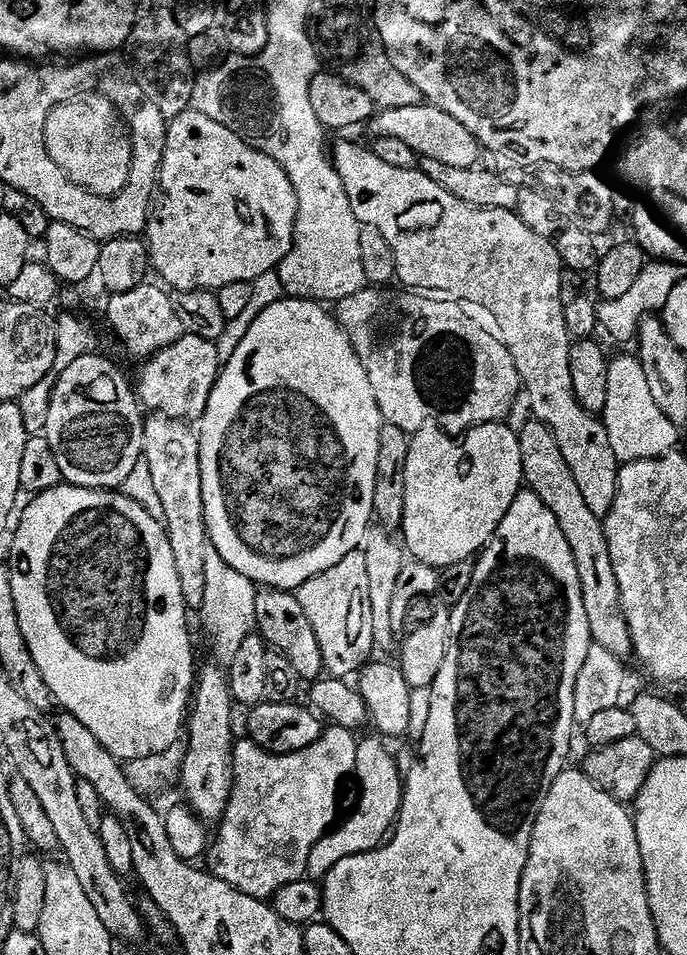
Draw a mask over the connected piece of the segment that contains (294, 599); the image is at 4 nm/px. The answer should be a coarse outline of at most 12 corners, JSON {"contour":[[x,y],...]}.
{"contour":[[261,587],[259,639],[298,670],[324,672],[322,650],[295,591]]}

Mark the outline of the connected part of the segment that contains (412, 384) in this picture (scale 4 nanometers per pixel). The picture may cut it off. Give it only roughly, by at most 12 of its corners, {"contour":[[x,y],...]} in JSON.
{"contour":[[337,301],[381,417],[453,438],[522,385],[486,306]]}

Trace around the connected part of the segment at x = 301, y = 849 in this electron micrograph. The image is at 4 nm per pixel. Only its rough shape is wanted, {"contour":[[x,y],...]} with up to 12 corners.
{"contour":[[353,729],[232,745],[207,871],[255,900],[305,879],[356,770]]}

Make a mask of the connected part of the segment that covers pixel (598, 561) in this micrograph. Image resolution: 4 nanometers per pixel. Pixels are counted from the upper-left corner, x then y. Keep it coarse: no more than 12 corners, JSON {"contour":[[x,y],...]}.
{"contour":[[535,418],[518,432],[524,484],[558,518],[592,643],[631,657],[603,519]]}

